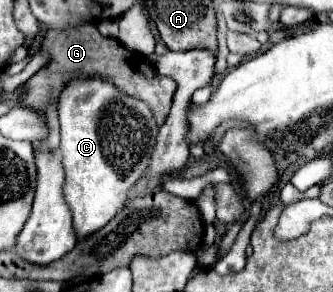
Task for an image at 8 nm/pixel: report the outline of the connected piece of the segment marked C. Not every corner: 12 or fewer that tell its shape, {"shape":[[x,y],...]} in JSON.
{"shape":[[103,76],[59,96],[79,238],[147,172],[157,122]]}

